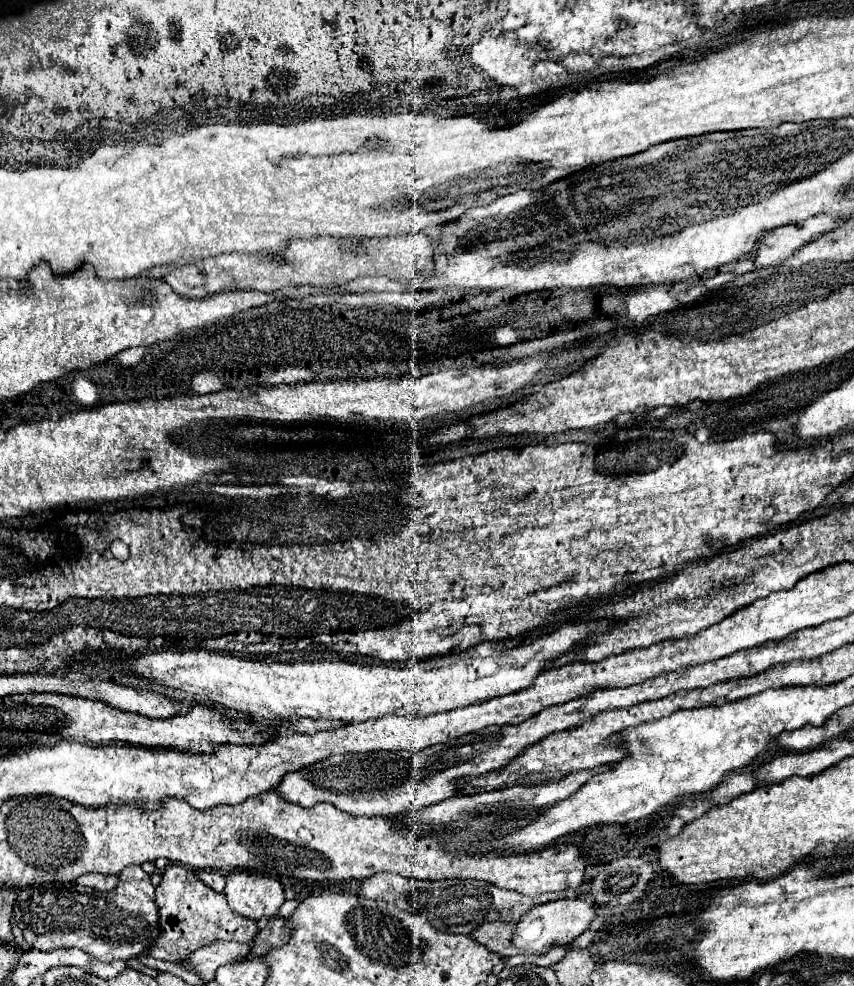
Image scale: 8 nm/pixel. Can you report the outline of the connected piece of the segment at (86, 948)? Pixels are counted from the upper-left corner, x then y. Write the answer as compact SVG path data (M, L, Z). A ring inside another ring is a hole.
M129 866L119 874L119 886L111 892L101 892L81 884L43 884L31 886L19 892L13 902L13 920L23 930L23 936L31 948L37 950L57 950L57 948L79 948L101 962L127 960L137 954L143 954L159 936L157 908L153 904L155 888L149 880L149 874L141 866Z

